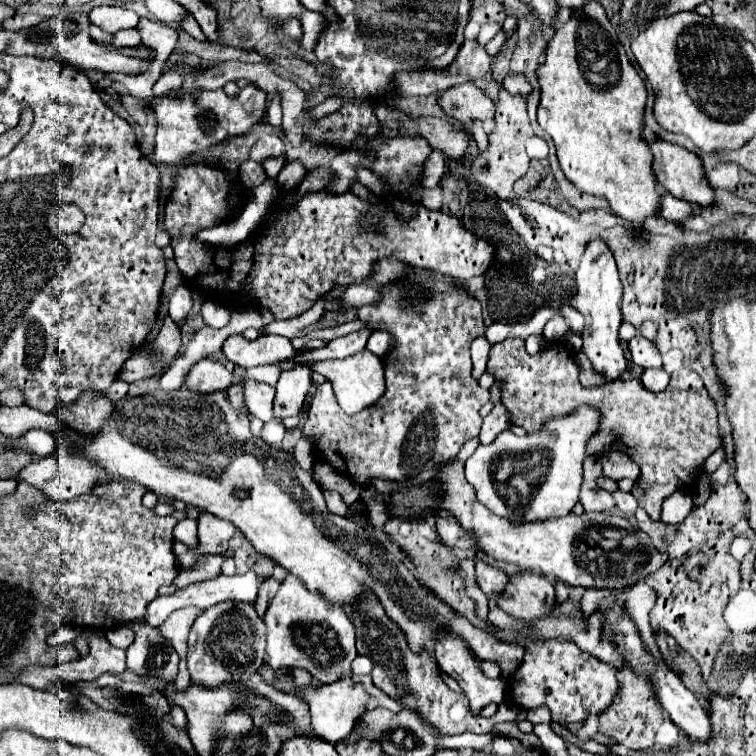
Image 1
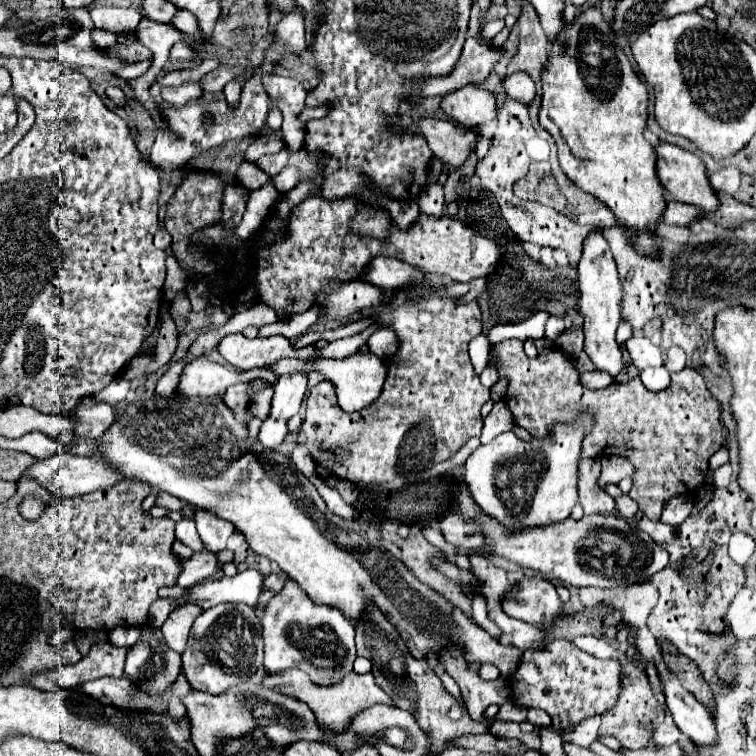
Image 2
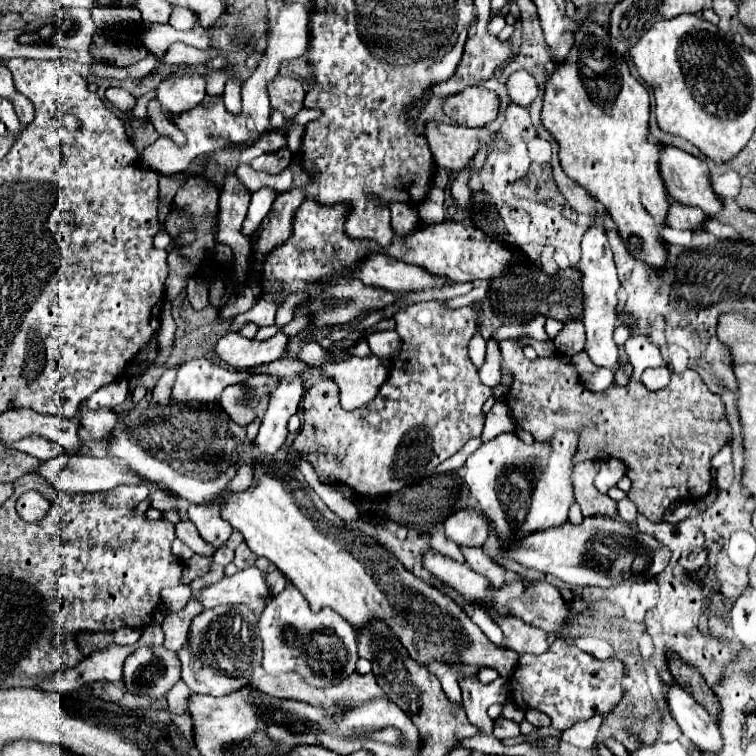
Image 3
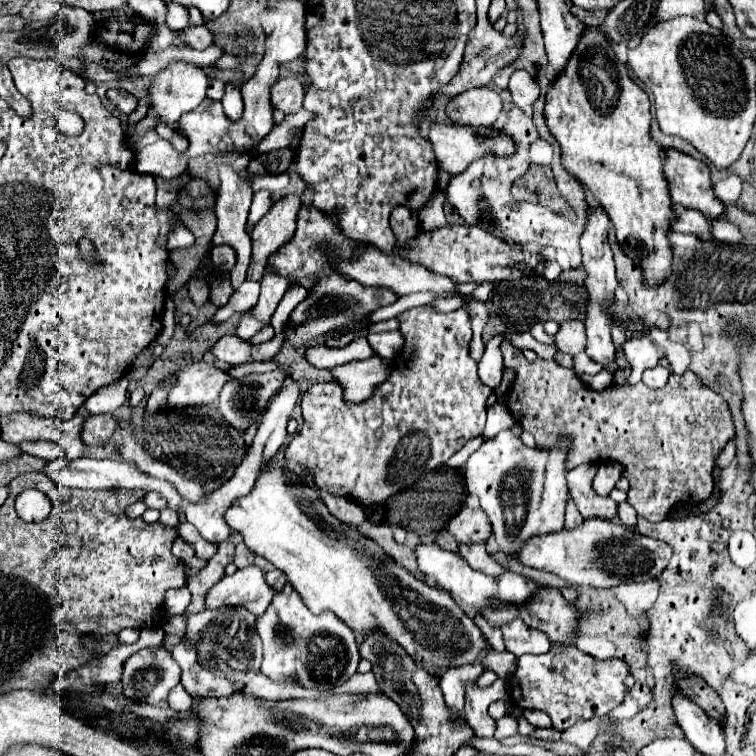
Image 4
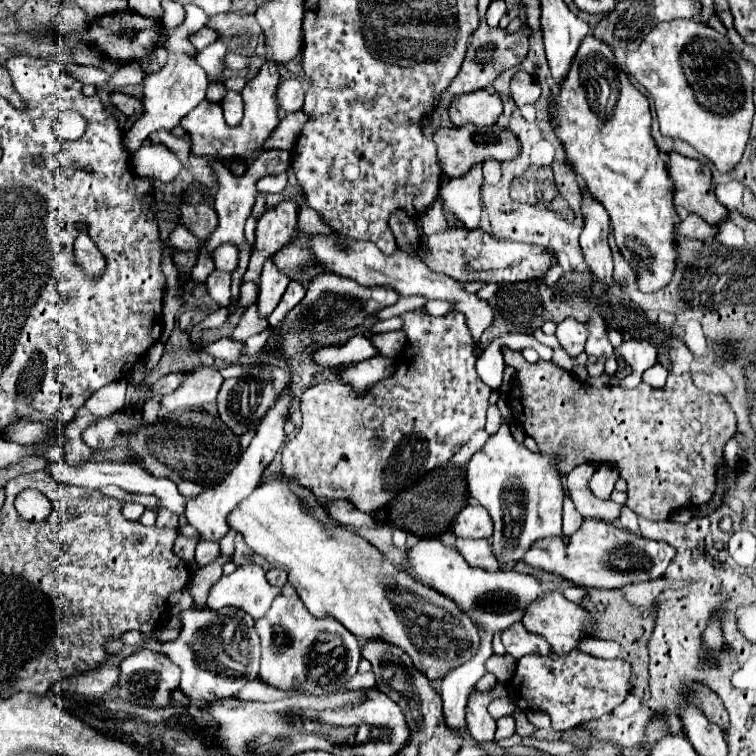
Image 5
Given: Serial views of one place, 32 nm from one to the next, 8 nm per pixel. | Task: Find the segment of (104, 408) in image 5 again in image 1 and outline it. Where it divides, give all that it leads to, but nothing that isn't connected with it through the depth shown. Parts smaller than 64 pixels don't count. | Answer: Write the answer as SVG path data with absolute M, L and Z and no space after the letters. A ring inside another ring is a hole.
M114 380L112 386L110 386L108 390L104 390L104 392L106 392L106 398L116 404L118 400L126 398L126 394L128 394L128 382L124 382L124 380Z

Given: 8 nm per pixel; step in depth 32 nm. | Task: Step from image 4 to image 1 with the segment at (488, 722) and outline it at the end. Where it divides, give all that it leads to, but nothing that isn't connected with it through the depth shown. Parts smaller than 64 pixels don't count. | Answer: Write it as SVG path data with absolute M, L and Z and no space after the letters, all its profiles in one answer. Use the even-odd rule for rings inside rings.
M440 632L440 640L438 640L436 648L434 648L434 654L436 654L436 660L438 660L440 668L442 668L448 676L456 678L456 682L460 684L464 696L466 696L468 702L470 702L470 710L472 710L476 716L478 716L480 710L482 710L484 706L488 706L490 702L502 704L502 702L508 700L510 688L508 688L506 680L504 680L504 678L490 680L490 678L482 676L480 664L476 664L474 656L468 656L468 648L464 648L464 644L460 644L460 640L456 640L456 636L452 636L452 634L448 634L448 632Z

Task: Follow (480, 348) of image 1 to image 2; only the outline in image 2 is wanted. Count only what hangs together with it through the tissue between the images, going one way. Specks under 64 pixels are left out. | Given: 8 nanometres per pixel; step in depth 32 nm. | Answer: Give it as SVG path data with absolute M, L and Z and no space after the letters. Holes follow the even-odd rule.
M475 337L469 342L468 353L472 365L476 368L476 374L480 374L488 363L489 348L490 343L485 337Z

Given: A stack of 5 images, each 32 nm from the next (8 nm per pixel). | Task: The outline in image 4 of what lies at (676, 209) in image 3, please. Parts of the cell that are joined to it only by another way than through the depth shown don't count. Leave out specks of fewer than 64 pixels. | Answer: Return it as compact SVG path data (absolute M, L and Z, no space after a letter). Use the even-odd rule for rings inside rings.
M684 210L682 214L678 214L678 220L674 222L674 232L692 234L696 238L706 238L706 240L712 238L710 222L696 210Z

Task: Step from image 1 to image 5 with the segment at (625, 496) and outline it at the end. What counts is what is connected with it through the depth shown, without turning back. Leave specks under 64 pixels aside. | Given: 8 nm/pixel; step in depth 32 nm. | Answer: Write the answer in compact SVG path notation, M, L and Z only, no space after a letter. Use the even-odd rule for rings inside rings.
M624 506L622 508L622 516L620 516L620 526L624 528L624 530L628 530L630 534L636 534L636 536L640 536L640 528L638 528L638 516L628 508L628 506Z

